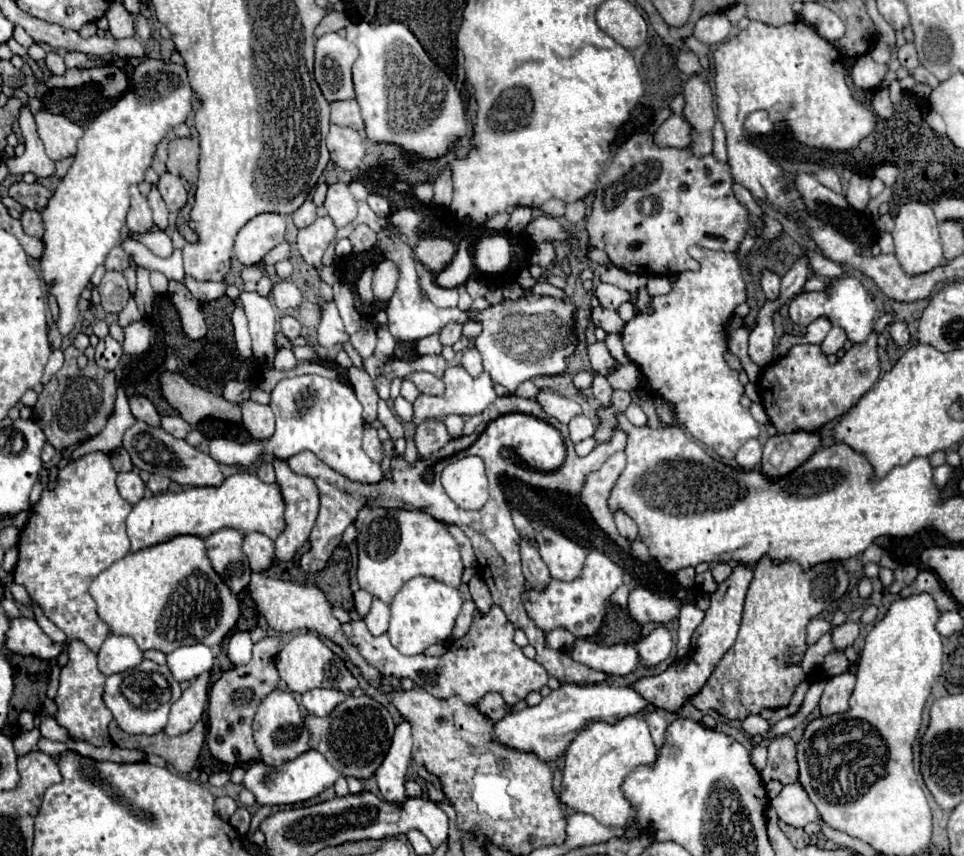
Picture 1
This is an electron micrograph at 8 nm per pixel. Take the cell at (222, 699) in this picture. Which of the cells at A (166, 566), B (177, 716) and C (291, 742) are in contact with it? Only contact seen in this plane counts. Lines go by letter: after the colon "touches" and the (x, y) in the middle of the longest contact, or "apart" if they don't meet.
A: apart
B: touches (207, 701)
C: touches (252, 723)

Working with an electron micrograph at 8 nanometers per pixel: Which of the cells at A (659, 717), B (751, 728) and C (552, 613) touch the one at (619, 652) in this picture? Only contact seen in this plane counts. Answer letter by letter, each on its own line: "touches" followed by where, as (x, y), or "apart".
A: apart
B: apart
C: touches (585, 638)

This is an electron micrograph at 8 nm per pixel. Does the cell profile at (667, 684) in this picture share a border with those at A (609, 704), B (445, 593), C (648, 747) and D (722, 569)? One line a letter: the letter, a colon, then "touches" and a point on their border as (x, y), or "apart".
A: touches (640, 694)
B: apart
C: apart
D: touches (728, 576)

